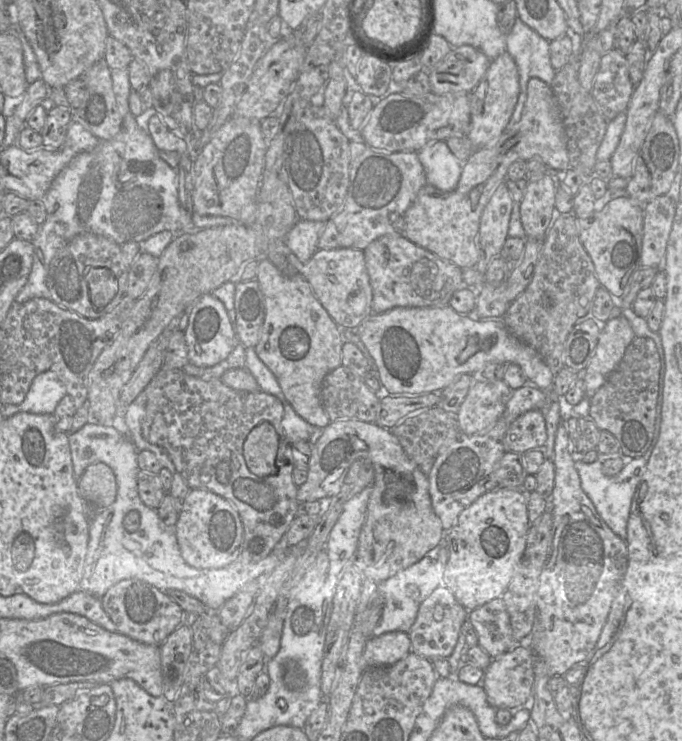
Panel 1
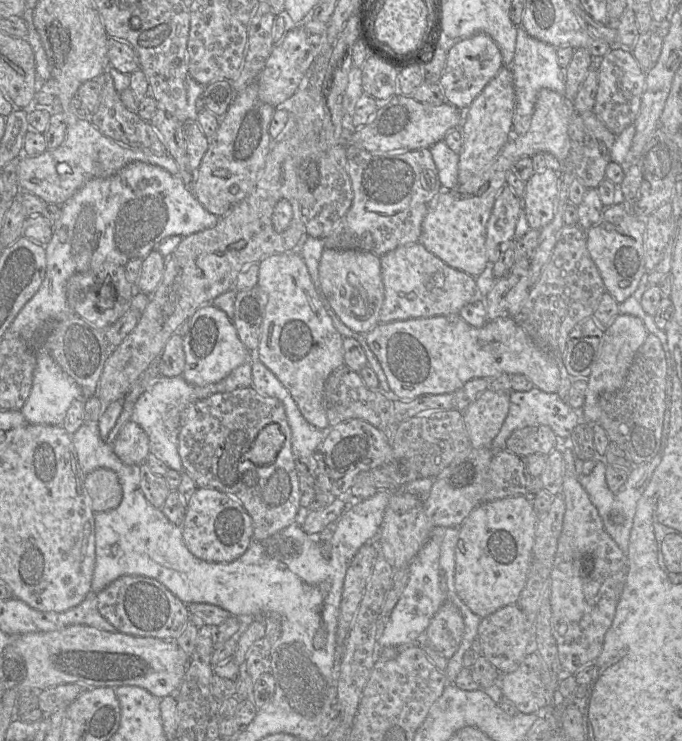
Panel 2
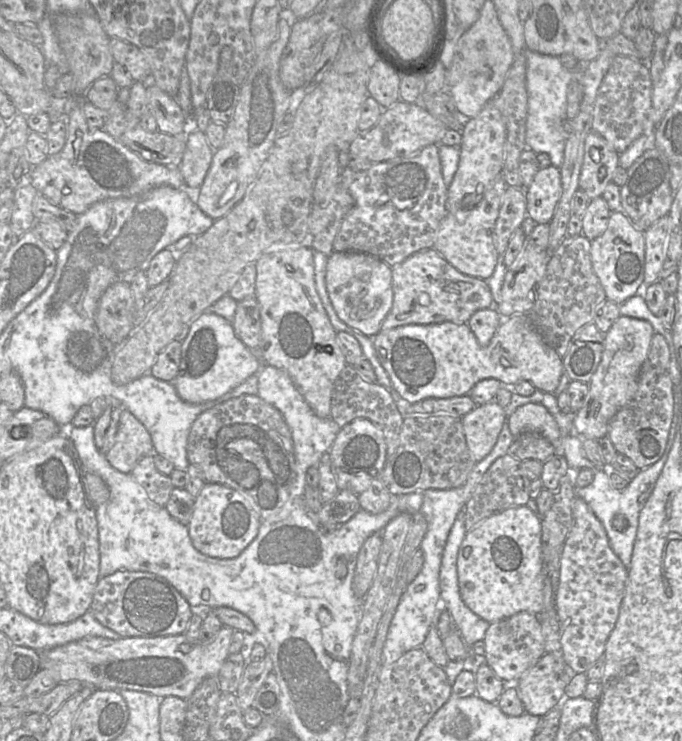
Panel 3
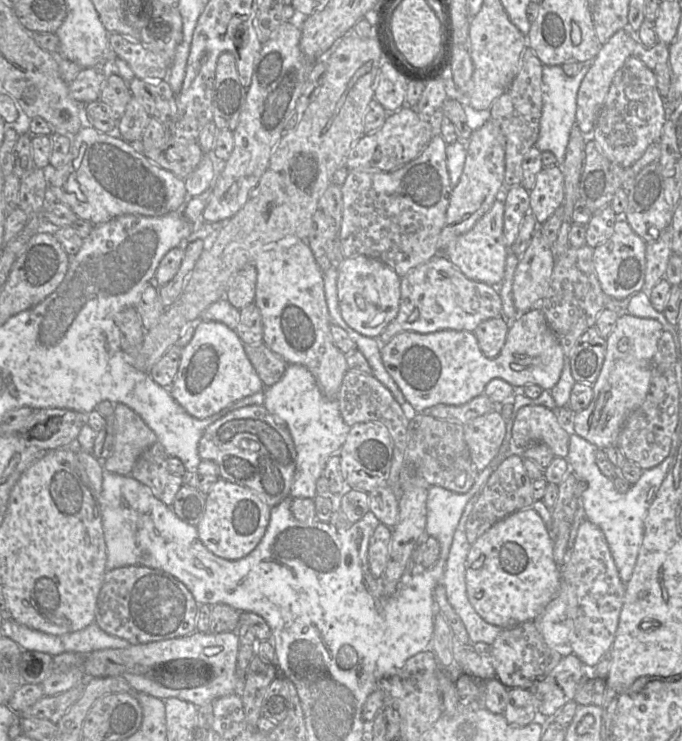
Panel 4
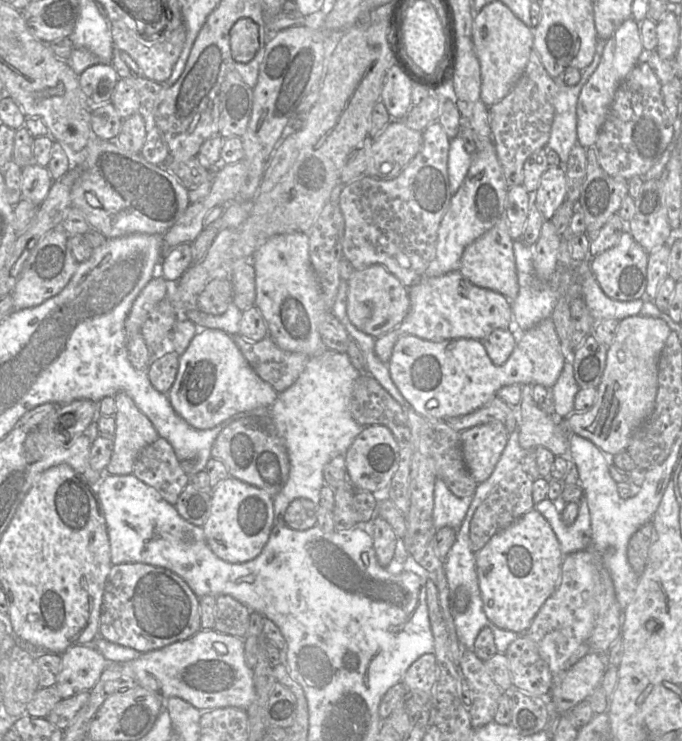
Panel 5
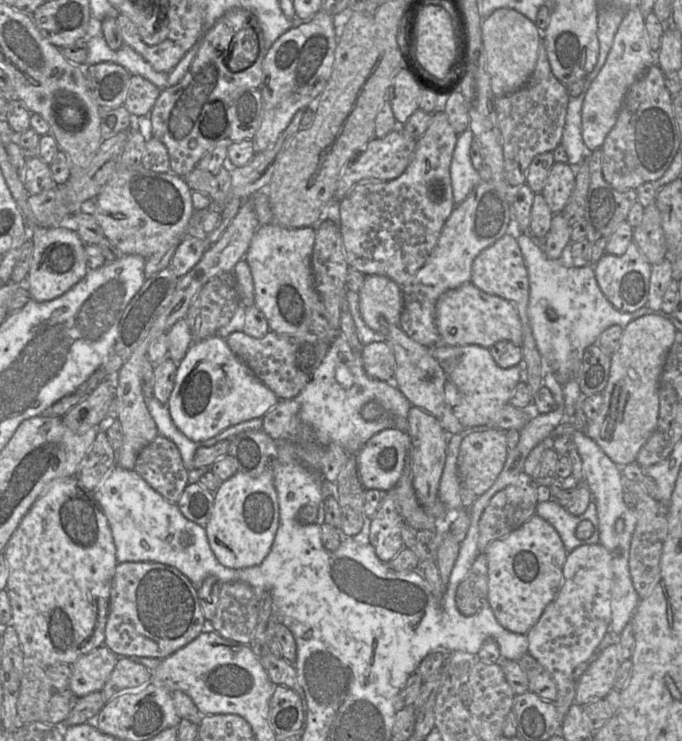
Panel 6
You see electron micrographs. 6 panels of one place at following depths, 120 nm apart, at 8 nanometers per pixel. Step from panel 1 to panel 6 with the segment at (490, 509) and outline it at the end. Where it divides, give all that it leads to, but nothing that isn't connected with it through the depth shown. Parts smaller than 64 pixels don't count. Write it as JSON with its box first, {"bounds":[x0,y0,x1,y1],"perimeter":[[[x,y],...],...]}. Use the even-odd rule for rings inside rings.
{"bounds":[485,514,568,634],"perimeter":[[[534,514],[518,529],[492,541],[485,555],[488,564],[488,603],[496,620],[511,632],[527,634],[539,621],[547,605],[555,599],[563,583],[568,552],[559,533],[548,521]]]}

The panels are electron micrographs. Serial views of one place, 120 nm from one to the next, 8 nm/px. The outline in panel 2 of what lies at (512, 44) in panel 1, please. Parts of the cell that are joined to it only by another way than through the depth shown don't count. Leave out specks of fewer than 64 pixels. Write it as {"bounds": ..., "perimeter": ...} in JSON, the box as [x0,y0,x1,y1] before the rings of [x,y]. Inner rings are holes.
{"bounds":[510,26,565,135],"perimeter":[[[518,26],[516,47],[510,69],[515,88],[515,113],[512,131],[517,135],[525,134],[531,124],[538,92],[549,88],[560,95],[565,94],[565,70],[558,64],[557,48],[530,36],[522,26]]]}

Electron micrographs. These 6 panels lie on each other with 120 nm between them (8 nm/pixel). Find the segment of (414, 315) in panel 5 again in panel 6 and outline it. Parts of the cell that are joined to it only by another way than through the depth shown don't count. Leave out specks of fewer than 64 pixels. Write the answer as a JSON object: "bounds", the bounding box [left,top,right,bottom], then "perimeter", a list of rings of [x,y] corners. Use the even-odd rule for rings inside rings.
{"bounds":[361,282,522,382],"perimeter":[[[472,282],[450,289],[440,296],[435,307],[435,322],[444,345],[476,344],[490,348],[495,343],[506,340],[522,347],[522,325],[512,303],[485,293]],[[386,339],[364,345],[361,355],[363,368],[369,377],[386,382],[393,381],[396,359]]]}

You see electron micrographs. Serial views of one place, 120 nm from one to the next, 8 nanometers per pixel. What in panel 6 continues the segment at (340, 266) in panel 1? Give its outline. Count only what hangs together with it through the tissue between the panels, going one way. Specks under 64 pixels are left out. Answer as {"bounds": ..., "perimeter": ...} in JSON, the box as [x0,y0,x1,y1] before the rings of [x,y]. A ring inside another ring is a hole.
{"bounds":[358,275,403,336],"perimeter":[[[365,275],[358,294],[360,314],[369,328],[386,336],[390,327],[399,325],[403,294],[394,280],[383,275]]]}

